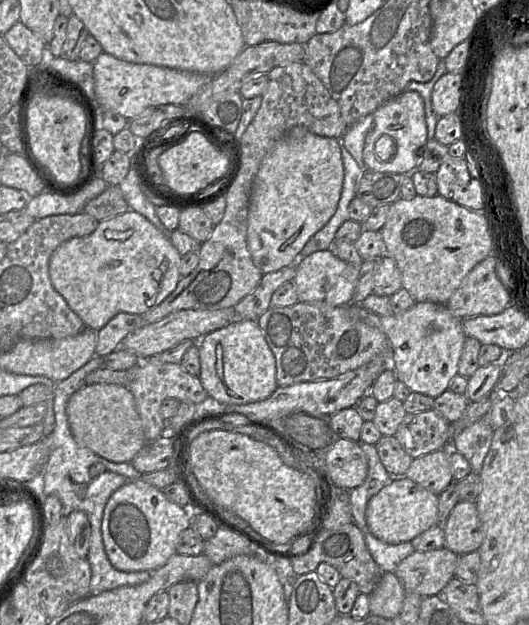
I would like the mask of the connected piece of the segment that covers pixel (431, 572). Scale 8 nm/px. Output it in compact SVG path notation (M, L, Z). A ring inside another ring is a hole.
M445 547L430 551L414 551L399 563L394 573L406 592L418 594L423 598L440 595L445 585L455 577L458 560L459 555Z

